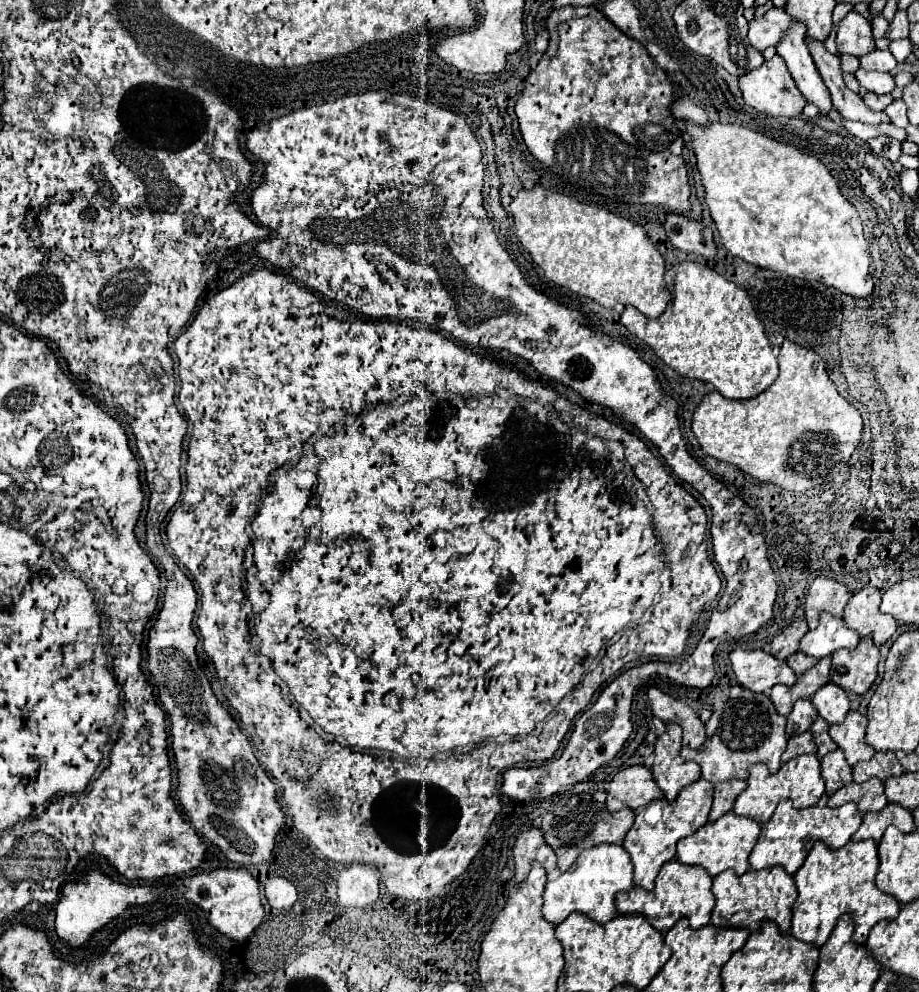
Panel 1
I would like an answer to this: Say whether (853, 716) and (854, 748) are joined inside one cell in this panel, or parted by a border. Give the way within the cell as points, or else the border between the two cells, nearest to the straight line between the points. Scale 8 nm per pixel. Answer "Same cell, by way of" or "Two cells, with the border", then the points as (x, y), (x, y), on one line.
Same cell, by way of (854, 732)

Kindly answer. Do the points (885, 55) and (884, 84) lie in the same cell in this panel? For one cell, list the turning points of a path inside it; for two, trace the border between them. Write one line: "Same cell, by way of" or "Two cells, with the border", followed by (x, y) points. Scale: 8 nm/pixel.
Two cells, with the border (861, 67), (869, 72), (877, 71), (882, 73), (893, 74)

